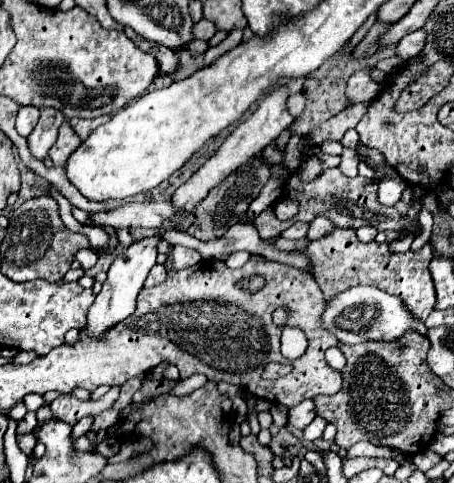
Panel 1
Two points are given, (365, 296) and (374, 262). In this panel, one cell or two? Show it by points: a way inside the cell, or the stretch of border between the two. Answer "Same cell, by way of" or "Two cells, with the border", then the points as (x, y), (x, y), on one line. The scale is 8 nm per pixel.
Two cells, with the border (326, 300), (331, 300), (338, 292), (343, 292), (349, 287), (368, 285), (375, 286), (381, 291), (386, 291), (391, 295), (399, 297), (404, 304)

